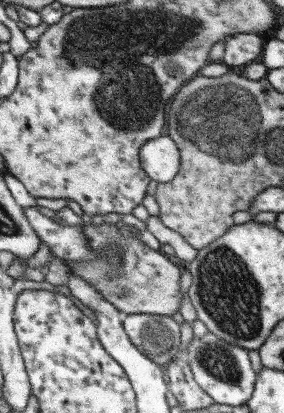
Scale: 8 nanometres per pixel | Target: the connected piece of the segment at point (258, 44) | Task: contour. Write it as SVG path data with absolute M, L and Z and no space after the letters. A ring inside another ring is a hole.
M239 33L227 40L223 63L227 67L244 65L247 67L255 61L261 61L267 39L263 34Z

